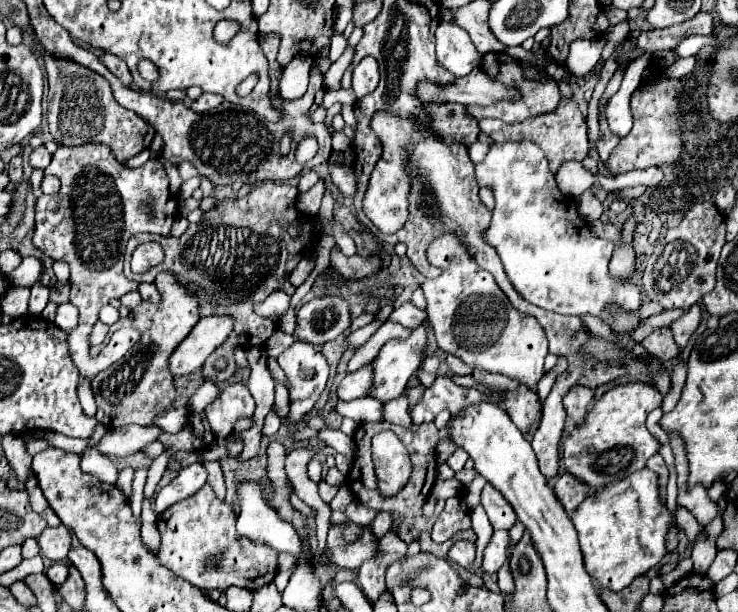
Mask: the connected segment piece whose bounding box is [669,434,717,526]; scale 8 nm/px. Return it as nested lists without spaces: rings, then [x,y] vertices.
[[[671,436],[671,446],[675,452],[675,462],[677,462],[677,486],[679,486],[679,496],[677,496],[677,504],[687,508],[701,526],[707,526],[715,514],[717,514],[717,504],[707,496],[707,490],[703,486],[693,486],[691,490],[687,488],[687,458],[683,442],[679,436]]]

